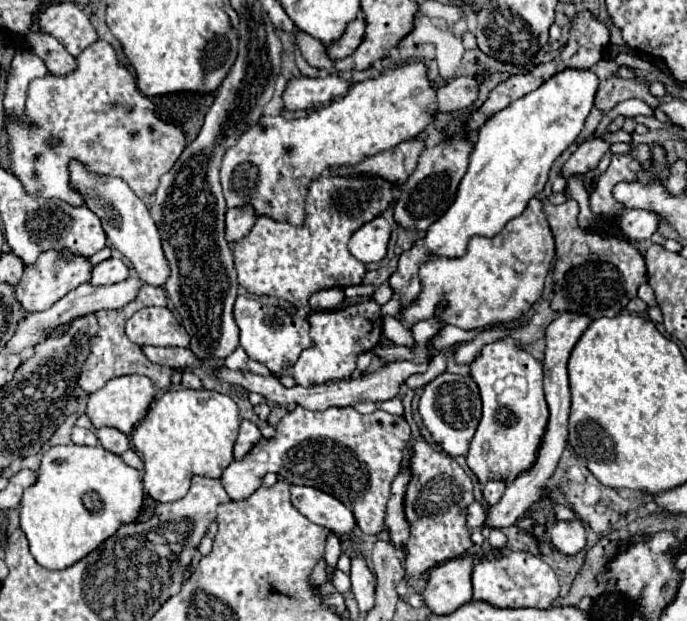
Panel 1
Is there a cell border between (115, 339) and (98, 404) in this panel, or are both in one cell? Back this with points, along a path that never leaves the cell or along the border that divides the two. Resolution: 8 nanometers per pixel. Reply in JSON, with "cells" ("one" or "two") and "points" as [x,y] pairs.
{"cells":"two","points":[[89,395],[103,388],[112,378],[132,374],[148,376],[154,383],[157,391]]}

